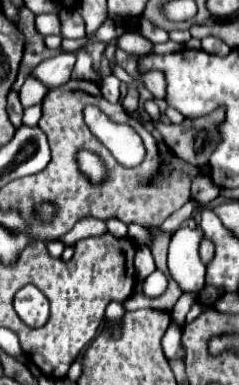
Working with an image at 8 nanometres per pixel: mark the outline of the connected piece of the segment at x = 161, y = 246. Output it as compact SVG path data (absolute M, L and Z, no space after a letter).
M163 233L151 245L151 253L155 257L155 265L163 273L167 273L167 243L169 243L169 237L171 237L171 233Z

